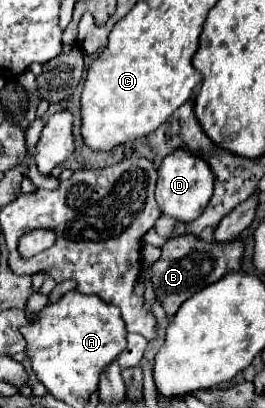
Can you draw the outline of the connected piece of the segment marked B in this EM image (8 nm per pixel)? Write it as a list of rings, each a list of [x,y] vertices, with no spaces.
[[[181,235],[169,239],[161,247],[161,257],[153,265],[149,265],[149,281],[155,289],[155,299],[163,305],[167,317],[173,317],[179,309],[179,305],[189,299],[199,289],[219,281],[223,275],[231,271],[239,271],[239,261],[243,255],[243,243],[231,241],[231,243],[203,243],[195,235]]]

